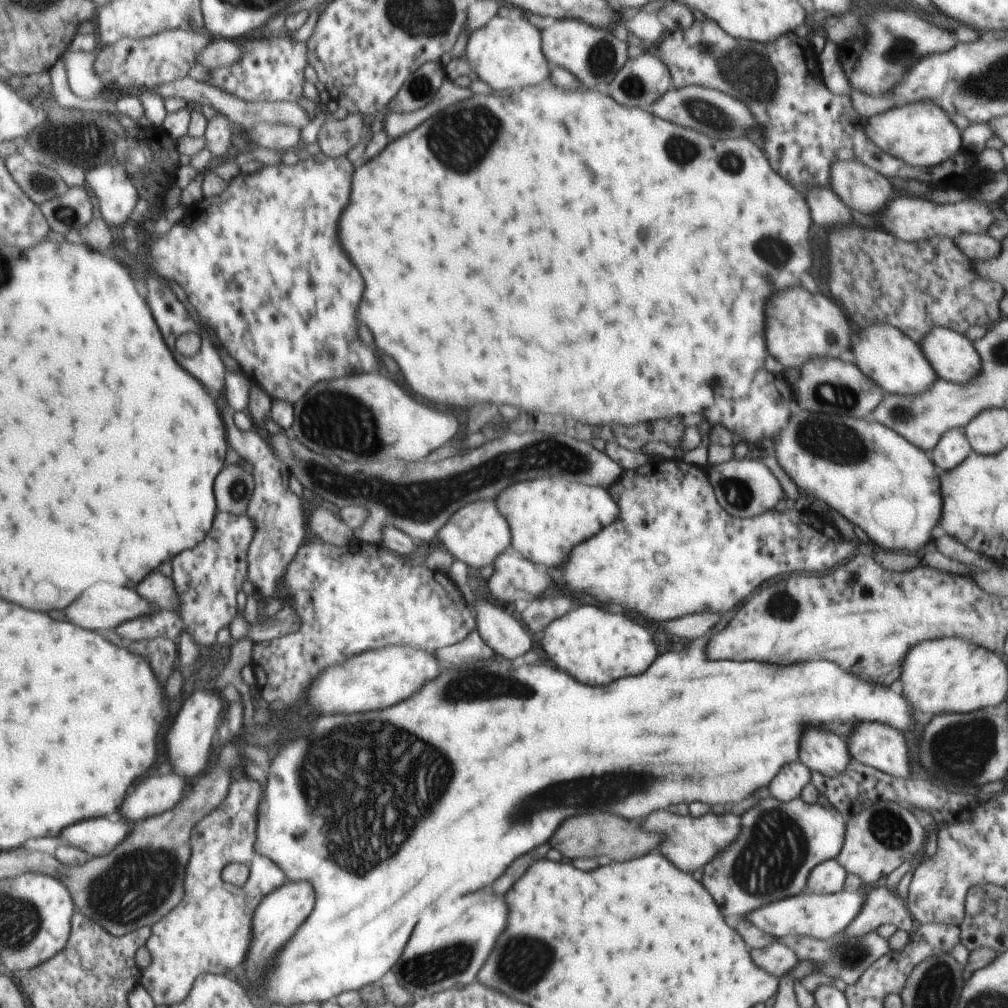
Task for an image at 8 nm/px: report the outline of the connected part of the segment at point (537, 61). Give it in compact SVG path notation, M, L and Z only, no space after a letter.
M518 14L511 17L493 16L482 28L473 30L466 44L465 58L470 68L477 74L477 78L495 90L511 88L519 91L540 84L542 81L548 80L551 66L543 52L541 29L533 20L528 20Z

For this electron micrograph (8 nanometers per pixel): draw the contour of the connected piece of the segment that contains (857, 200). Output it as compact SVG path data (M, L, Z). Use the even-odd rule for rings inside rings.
M837 160L830 169L830 188L838 198L862 214L876 214L884 208L893 187L886 177L858 161Z

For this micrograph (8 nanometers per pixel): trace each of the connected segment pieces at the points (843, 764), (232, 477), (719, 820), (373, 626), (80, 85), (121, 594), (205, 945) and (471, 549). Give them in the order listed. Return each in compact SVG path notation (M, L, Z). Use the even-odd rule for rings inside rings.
M806 728L802 734L800 762L804 766L831 777L841 775L849 767L851 754L840 736L820 728Z
M236 464L236 466L226 466L226 468L218 474L218 478L216 478L216 482L214 482L216 506L218 506L218 510L223 513L244 515L253 490L253 476L244 471L242 464Z
M668 810L652 812L648 818L642 820L642 828L648 832L658 832L661 835L659 844L660 852L676 868L682 868L682 872L696 872L706 863L717 857L718 852L729 847L741 831L741 816L729 813L708 813L702 817L678 816Z
M316 538L301 544L294 558L283 572L281 582L288 592L291 607L299 617L299 627L267 642L255 642L252 650L254 672L264 692L276 692L276 700L292 706L302 702L314 677L326 667L350 659L352 655L384 646L411 646L431 653L444 646L452 646L468 636L477 622L466 608L462 593L448 574L430 570L420 564L410 564L406 558L377 543L356 541L356 552L344 552L338 546Z
M70 51L62 58L65 62L70 90L76 96L92 100L92 98L98 98L98 94L105 88L110 88L101 82L93 69L95 59L93 52Z
M100 581L98 584L90 585L90 588L84 590L64 612L72 624L78 624L82 628L97 632L114 630L123 622L150 615L158 608L134 590L136 589L130 590L130 588L120 587L118 584Z
M247 775L234 777L222 804L216 806L192 828L189 838L192 856L186 866L184 896L180 904L170 914L166 914L166 918L150 927L150 936L144 944L149 950L151 961L143 968L142 986L148 991L156 1007L180 1004L188 998L193 984L201 975L232 975L248 959L256 936L254 914L258 903L287 881L285 872L270 857L260 854L256 849L258 805L262 795L260 784L256 780ZM234 862L246 864L249 868L249 876L240 888L225 882L221 875L224 867Z
M482 500L466 504L452 513L447 522L439 528L436 538L440 538L444 550L452 553L456 559L465 562L469 569L490 566L494 559L511 544L511 528L507 519L498 512L492 500Z

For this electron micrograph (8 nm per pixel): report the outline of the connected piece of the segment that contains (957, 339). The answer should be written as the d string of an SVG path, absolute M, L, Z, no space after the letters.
M933 328L918 344L940 379L964 384L981 371L980 357L963 333Z

